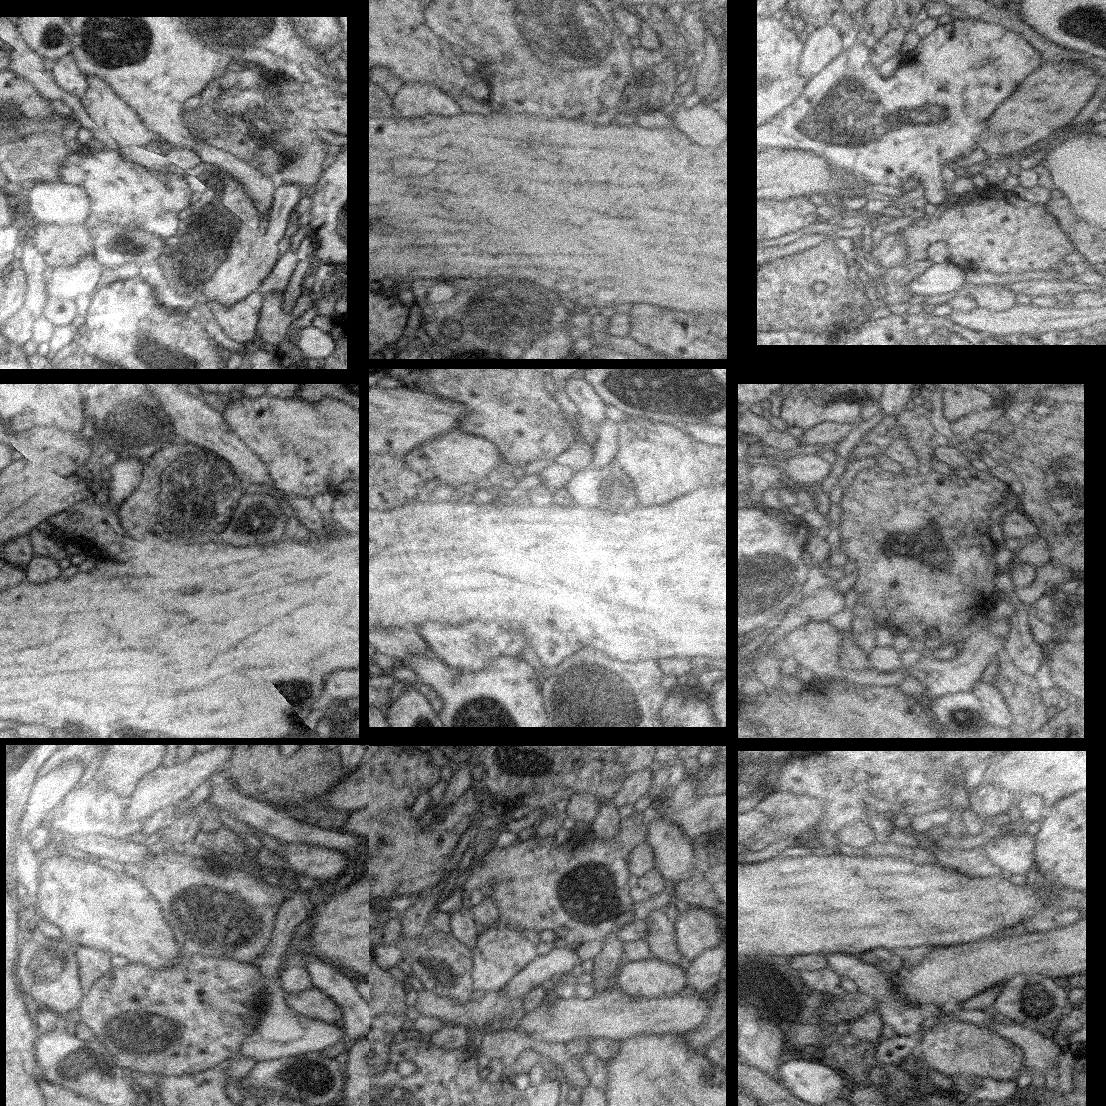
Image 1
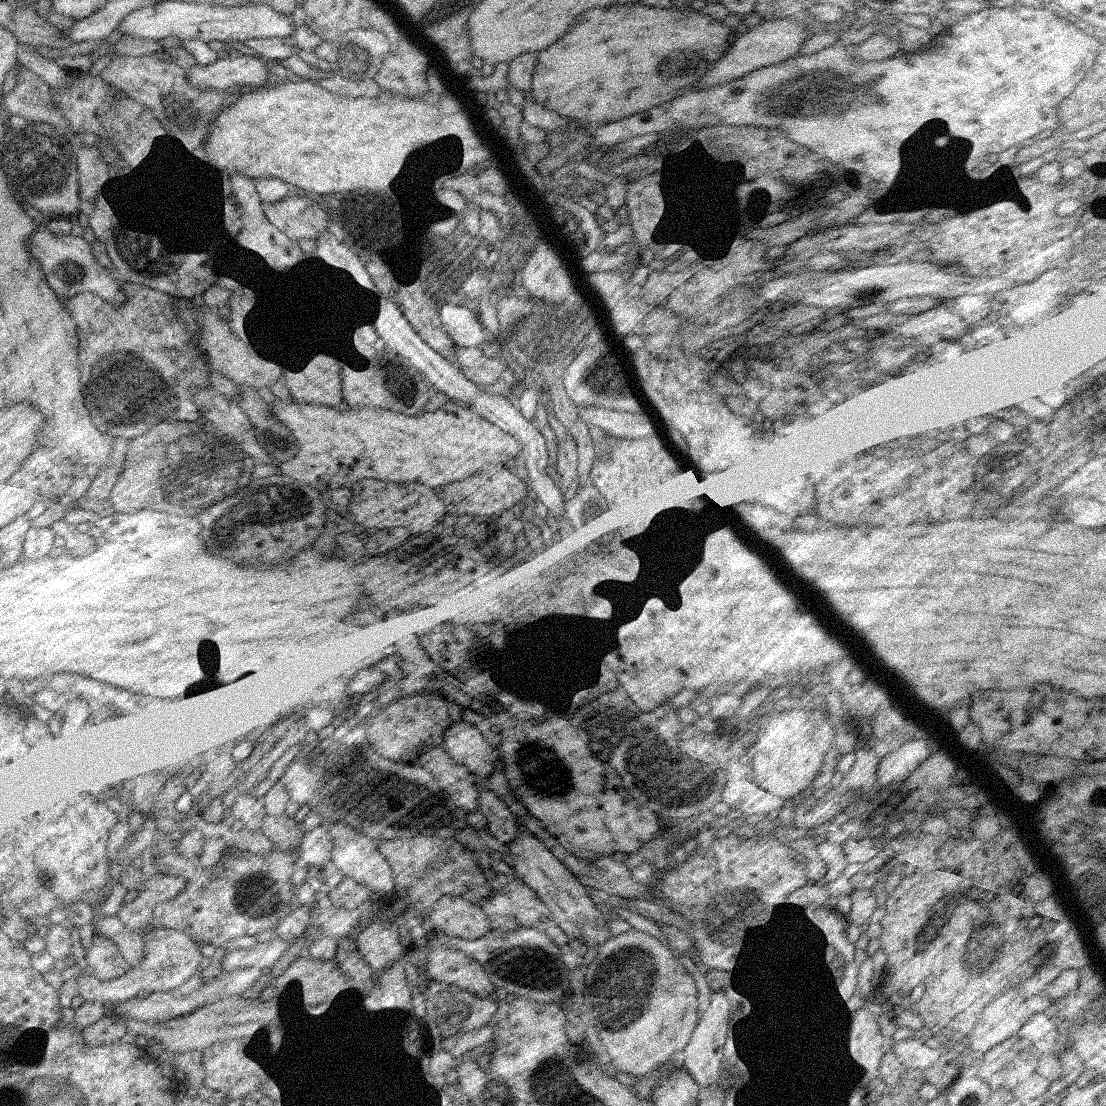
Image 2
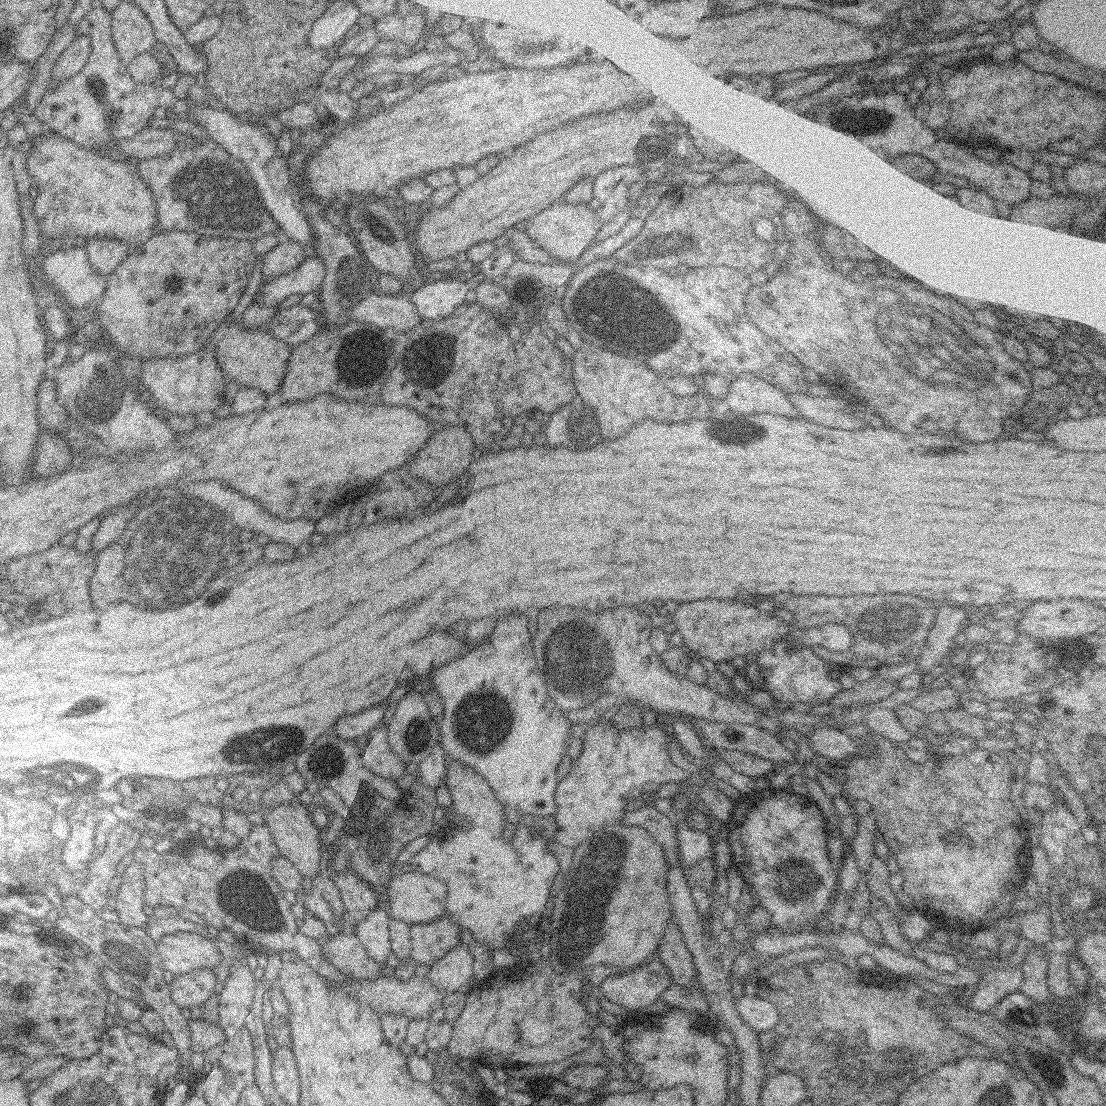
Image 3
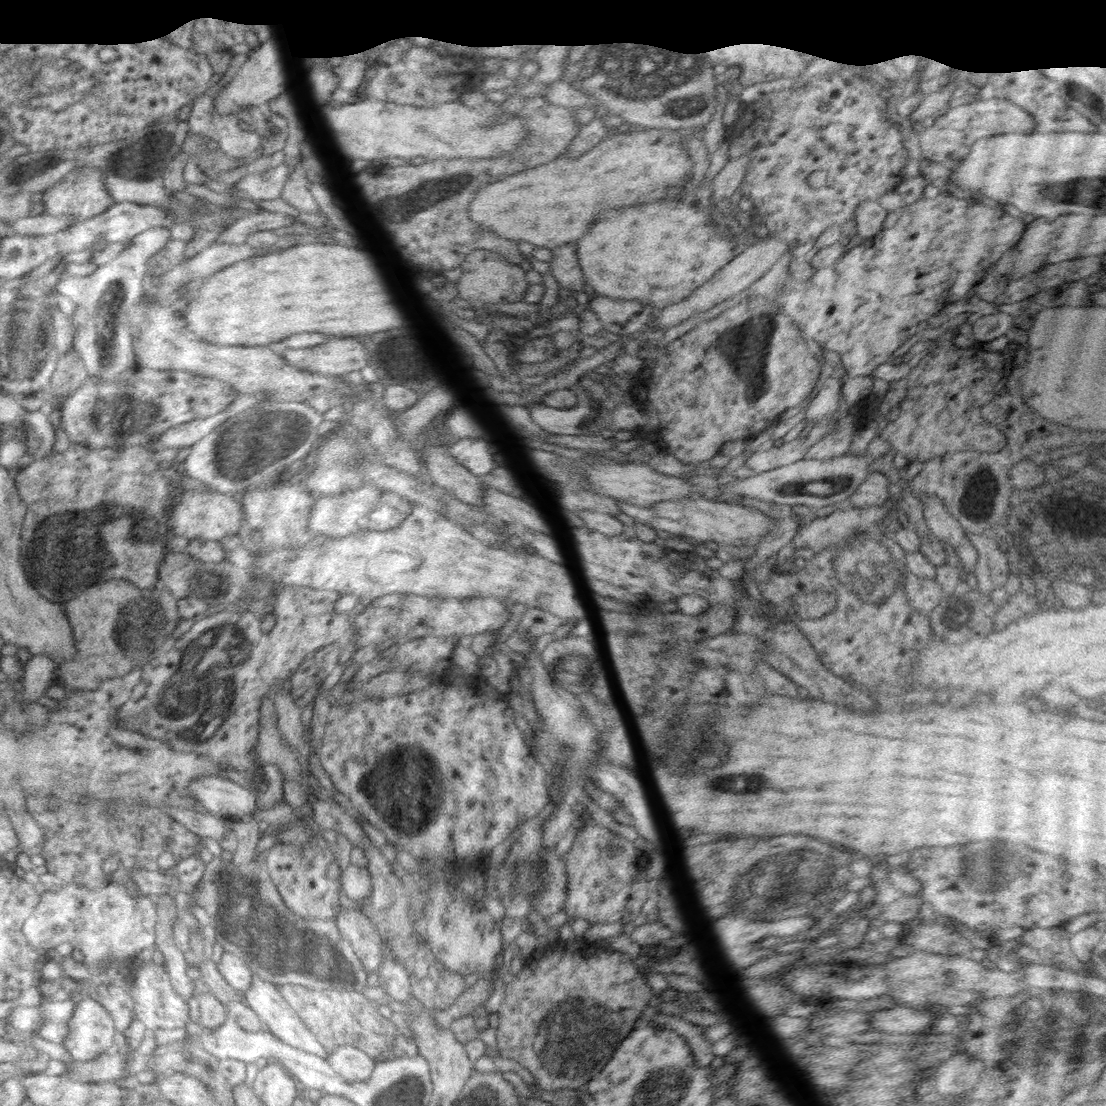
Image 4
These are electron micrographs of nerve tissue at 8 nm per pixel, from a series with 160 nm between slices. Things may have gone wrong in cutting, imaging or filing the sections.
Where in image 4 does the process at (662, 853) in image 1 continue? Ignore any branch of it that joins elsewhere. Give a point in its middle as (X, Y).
(277, 1016)

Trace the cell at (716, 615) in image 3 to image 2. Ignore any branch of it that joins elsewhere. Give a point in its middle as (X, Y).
(790, 749)

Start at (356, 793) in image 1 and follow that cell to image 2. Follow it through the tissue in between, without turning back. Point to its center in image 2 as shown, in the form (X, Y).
(207, 22)

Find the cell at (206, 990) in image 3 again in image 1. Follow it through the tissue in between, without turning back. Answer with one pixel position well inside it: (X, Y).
(540, 970)

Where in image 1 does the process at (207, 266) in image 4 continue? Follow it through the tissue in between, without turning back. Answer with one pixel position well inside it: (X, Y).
(313, 862)

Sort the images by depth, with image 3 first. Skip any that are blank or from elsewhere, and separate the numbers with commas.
3, 1, 2, 4

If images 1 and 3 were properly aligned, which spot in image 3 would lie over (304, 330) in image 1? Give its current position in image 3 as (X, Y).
(736, 1001)

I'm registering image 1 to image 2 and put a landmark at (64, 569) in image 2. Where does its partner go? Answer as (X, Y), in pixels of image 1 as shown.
(74, 602)

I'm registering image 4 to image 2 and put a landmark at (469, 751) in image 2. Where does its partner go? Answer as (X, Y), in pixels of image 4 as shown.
(352, 890)

